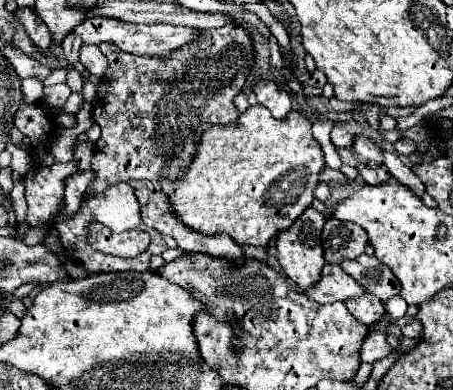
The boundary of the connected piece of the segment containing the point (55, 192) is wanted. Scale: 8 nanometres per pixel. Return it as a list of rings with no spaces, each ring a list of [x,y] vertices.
[[[74,161],[56,163],[52,167],[40,167],[38,171],[28,173],[24,179],[26,185],[26,201],[28,201],[28,223],[32,227],[46,227],[48,221],[58,211],[58,201],[64,199],[60,195],[64,191],[64,179],[78,171]]]

